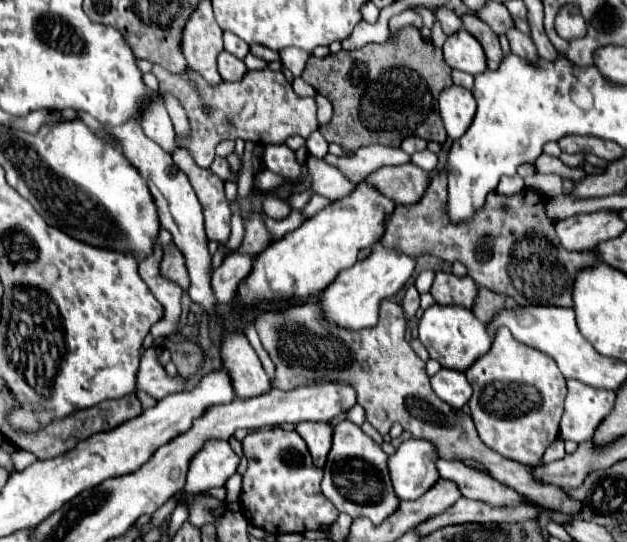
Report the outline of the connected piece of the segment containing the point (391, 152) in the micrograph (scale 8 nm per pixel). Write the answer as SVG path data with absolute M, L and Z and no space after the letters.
M377 143L359 149L353 157L335 157L335 155L327 154L323 160L329 164L337 165L355 183L359 183L371 171L375 171L383 165L401 165L401 163L411 161L409 155L401 147L389 149L389 147L377 145Z

